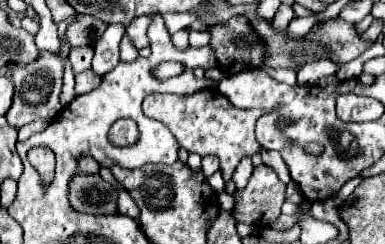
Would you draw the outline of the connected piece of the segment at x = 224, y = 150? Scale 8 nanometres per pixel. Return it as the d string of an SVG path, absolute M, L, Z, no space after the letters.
M202 90L192 96L150 94L146 98L146 116L160 120L188 152L196 152L200 156L216 156L220 160L220 172L226 184L232 180L240 158L260 152L260 144L254 136L254 124L262 112L264 110L234 108L218 90Z

